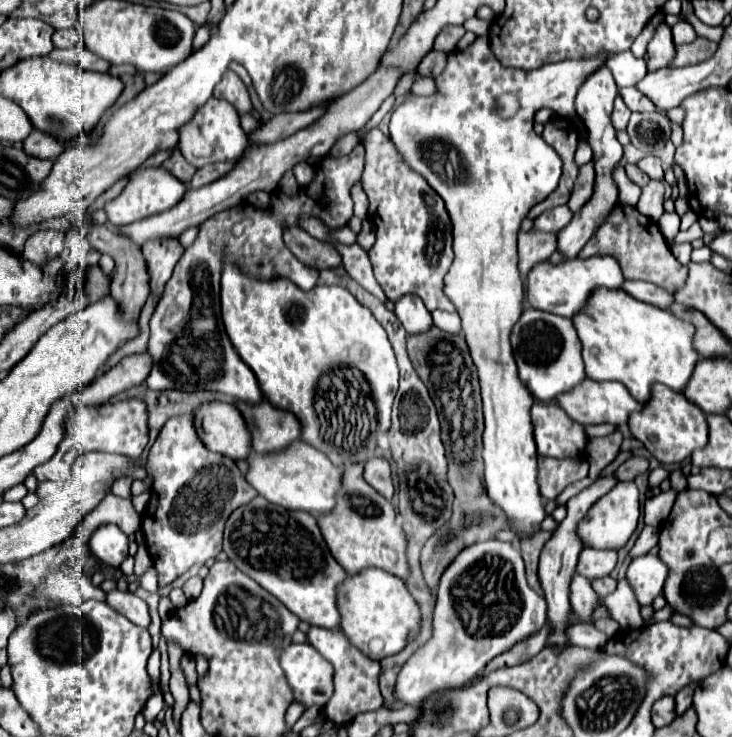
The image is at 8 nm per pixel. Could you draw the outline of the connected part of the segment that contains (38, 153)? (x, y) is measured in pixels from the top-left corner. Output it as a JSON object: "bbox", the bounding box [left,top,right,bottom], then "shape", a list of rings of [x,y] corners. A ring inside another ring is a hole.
{"bbox":[24,130,66,160],"shape":[[[32,130],[32,134],[24,140],[24,152],[36,158],[54,160],[64,148],[66,148],[64,142],[56,142],[56,138],[52,138],[50,134],[44,134],[42,130]]]}

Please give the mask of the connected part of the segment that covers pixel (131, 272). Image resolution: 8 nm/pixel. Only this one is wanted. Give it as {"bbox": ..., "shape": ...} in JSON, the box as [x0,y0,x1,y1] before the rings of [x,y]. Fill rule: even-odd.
{"bbox":[90,228,150,318],"shape":[[[92,228],[90,230],[90,244],[92,248],[100,250],[102,254],[108,254],[116,262],[116,274],[112,276],[112,286],[110,294],[116,298],[120,304],[120,310],[124,318],[136,318],[140,316],[140,310],[150,294],[150,282],[148,282],[148,270],[144,270],[144,256],[140,254],[140,246],[132,246],[132,242],[124,242],[118,234],[106,230],[106,228]]]}

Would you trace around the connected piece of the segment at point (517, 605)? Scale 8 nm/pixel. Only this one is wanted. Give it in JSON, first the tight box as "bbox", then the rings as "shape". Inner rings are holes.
{"bbox":[396,540,546,706],"shape":[[[488,540],[468,546],[440,578],[432,618],[432,638],[420,646],[398,674],[396,706],[420,704],[438,690],[470,682],[498,654],[538,632],[546,624],[546,600],[526,582],[524,560],[510,542]]]}

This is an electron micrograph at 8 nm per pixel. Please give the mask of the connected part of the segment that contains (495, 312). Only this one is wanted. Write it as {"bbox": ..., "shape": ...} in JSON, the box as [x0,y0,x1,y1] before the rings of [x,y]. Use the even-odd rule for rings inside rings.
{"bbox":[390,36,608,538],"shape":[[[480,36],[470,48],[462,52],[450,52],[446,70],[436,78],[438,94],[408,96],[392,112],[390,118],[390,138],[394,146],[410,164],[410,168],[422,174],[426,182],[442,196],[454,226],[454,262],[444,278],[444,294],[450,298],[458,316],[462,318],[462,332],[468,342],[472,360],[478,368],[478,378],[482,386],[486,422],[482,456],[486,464],[486,490],[494,504],[500,506],[510,518],[512,528],[520,534],[520,538],[538,532],[538,526],[546,518],[546,512],[536,482],[538,452],[530,418],[534,398],[518,378],[516,362],[510,348],[510,330],[524,310],[524,282],[518,272],[516,236],[520,232],[522,220],[528,216],[528,210],[556,190],[562,174],[560,156],[542,138],[538,138],[538,134],[534,134],[534,112],[542,106],[548,106],[560,117],[575,117],[574,101],[580,86],[590,74],[594,74],[606,64],[606,58],[608,54],[596,54],[592,58],[564,60],[556,64],[546,64],[532,72],[524,72],[518,68],[504,68],[492,54],[488,46],[488,36]],[[504,94],[513,95],[520,104],[518,112],[512,118],[503,118],[498,114],[498,103]],[[452,152],[456,152],[456,160],[450,156]],[[430,160],[446,160],[442,176],[430,168]]]}

